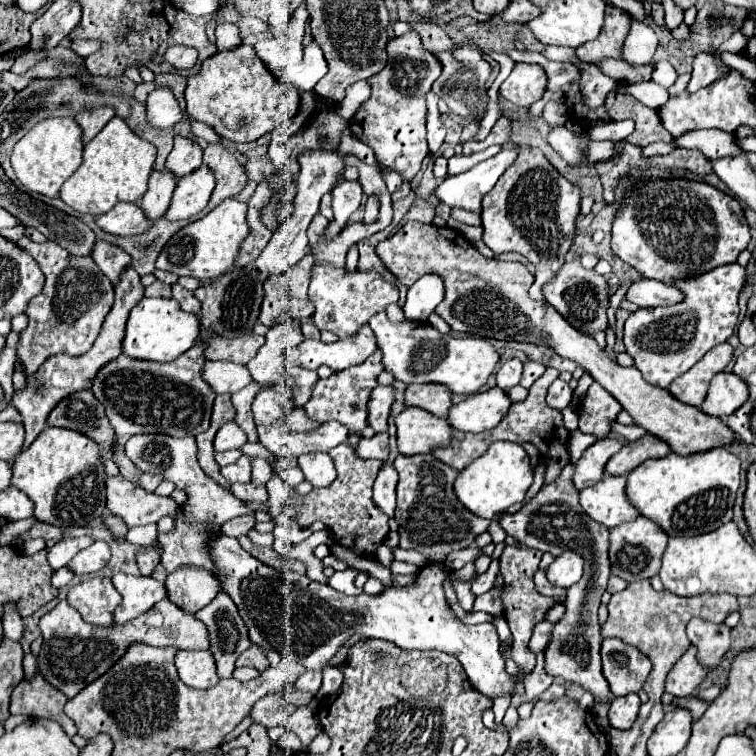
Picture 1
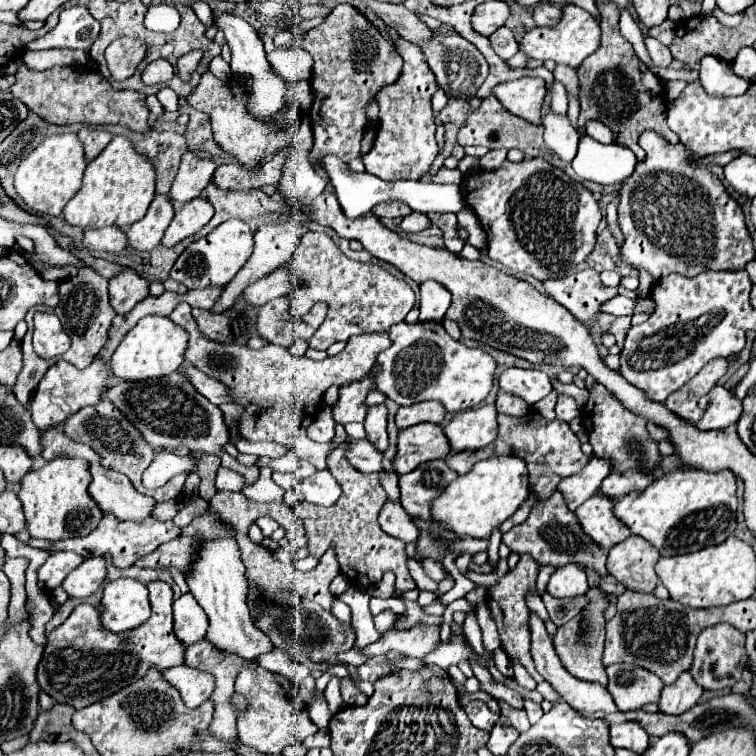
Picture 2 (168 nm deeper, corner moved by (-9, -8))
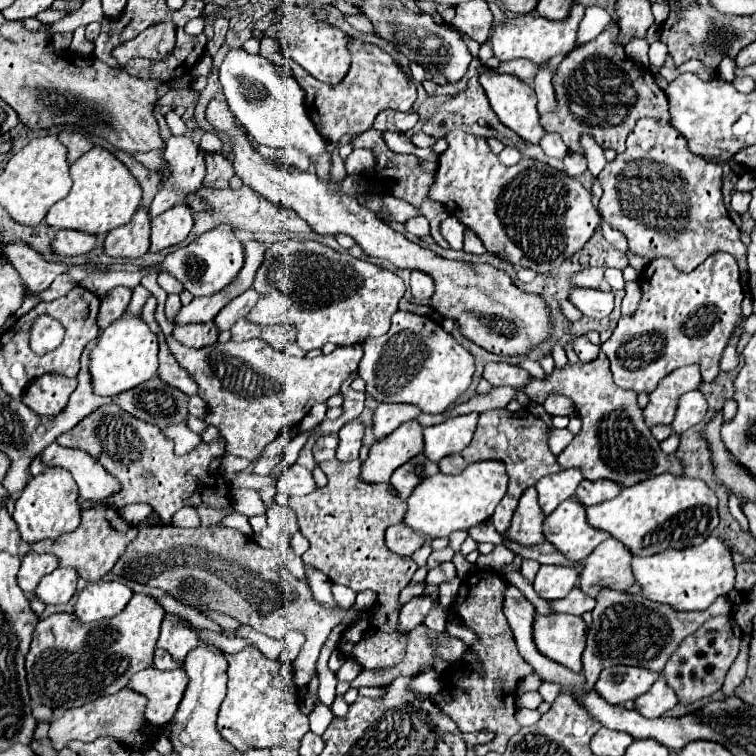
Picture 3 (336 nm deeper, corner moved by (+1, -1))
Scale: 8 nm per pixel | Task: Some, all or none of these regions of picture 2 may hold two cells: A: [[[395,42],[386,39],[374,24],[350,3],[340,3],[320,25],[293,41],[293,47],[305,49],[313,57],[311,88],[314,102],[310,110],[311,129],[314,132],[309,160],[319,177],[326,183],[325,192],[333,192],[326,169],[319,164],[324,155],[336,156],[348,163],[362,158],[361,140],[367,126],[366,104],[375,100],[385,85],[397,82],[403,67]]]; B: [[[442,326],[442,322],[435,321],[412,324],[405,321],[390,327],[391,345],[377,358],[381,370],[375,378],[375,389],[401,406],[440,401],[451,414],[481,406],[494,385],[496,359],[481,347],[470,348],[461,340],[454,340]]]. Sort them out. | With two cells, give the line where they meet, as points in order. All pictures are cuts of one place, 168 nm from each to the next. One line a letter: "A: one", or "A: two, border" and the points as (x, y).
A: one
B: one

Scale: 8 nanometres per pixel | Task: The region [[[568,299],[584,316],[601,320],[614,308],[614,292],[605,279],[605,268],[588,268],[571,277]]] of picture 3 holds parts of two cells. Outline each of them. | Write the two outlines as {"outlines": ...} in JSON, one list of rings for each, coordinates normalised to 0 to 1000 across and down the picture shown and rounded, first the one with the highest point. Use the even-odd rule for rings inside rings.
{"outlines":[[[[778,354],[755,366],[755,380],[783,381],[798,386],[810,385],[807,376],[800,369],[800,354]]],[[[755,380],[751,396],[772,418],[795,423],[806,419],[812,407],[812,386],[783,381]]]]}

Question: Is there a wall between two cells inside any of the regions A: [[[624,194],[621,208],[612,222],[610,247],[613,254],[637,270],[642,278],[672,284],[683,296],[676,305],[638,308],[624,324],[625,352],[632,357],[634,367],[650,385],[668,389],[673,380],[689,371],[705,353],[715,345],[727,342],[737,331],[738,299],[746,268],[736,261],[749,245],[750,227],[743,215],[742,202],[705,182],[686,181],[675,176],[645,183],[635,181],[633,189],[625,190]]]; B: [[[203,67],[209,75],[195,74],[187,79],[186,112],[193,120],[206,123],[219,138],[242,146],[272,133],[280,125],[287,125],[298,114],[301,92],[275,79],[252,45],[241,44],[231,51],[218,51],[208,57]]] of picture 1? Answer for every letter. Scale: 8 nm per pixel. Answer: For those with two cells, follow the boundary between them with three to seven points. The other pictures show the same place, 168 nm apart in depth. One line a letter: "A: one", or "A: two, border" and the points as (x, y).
A: two, border (735, 262), (715, 266), (700, 274), (679, 276), (671, 283)
B: one

